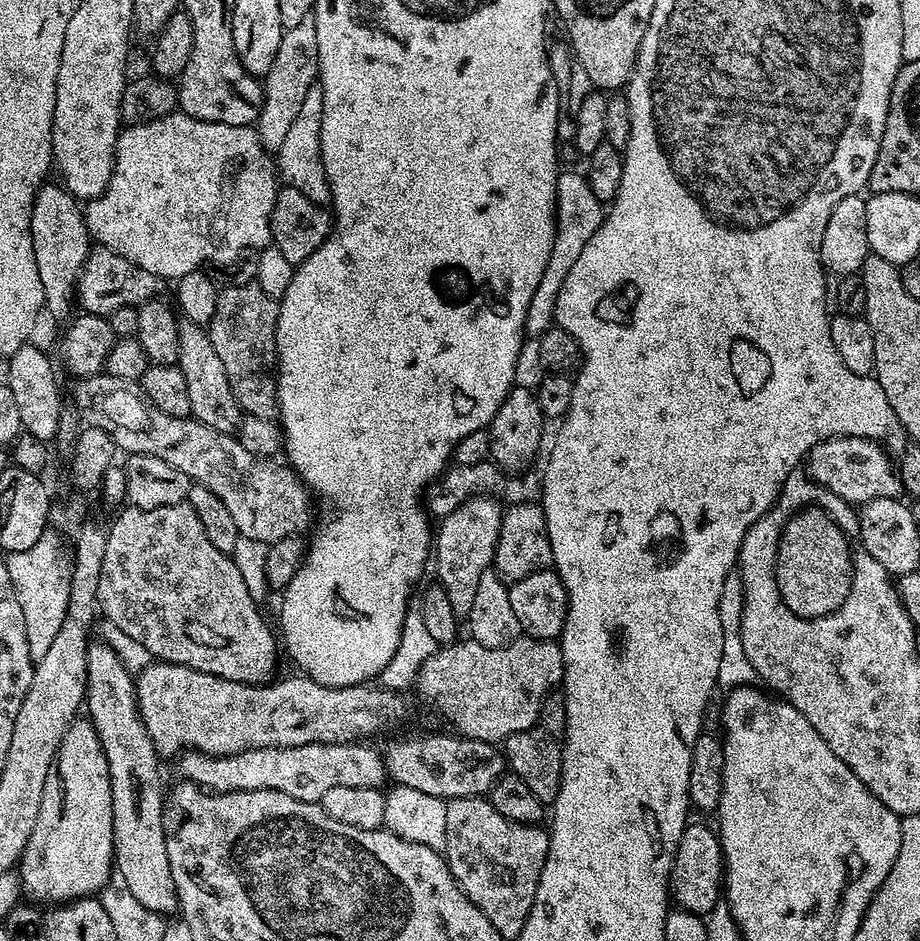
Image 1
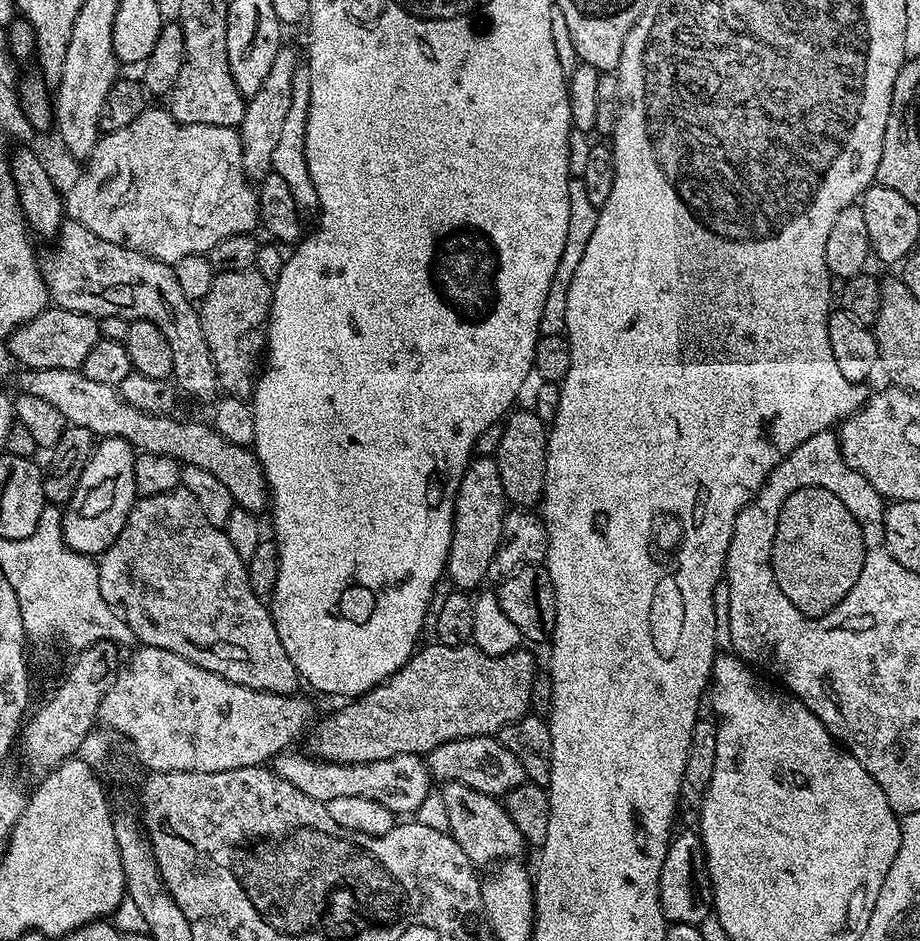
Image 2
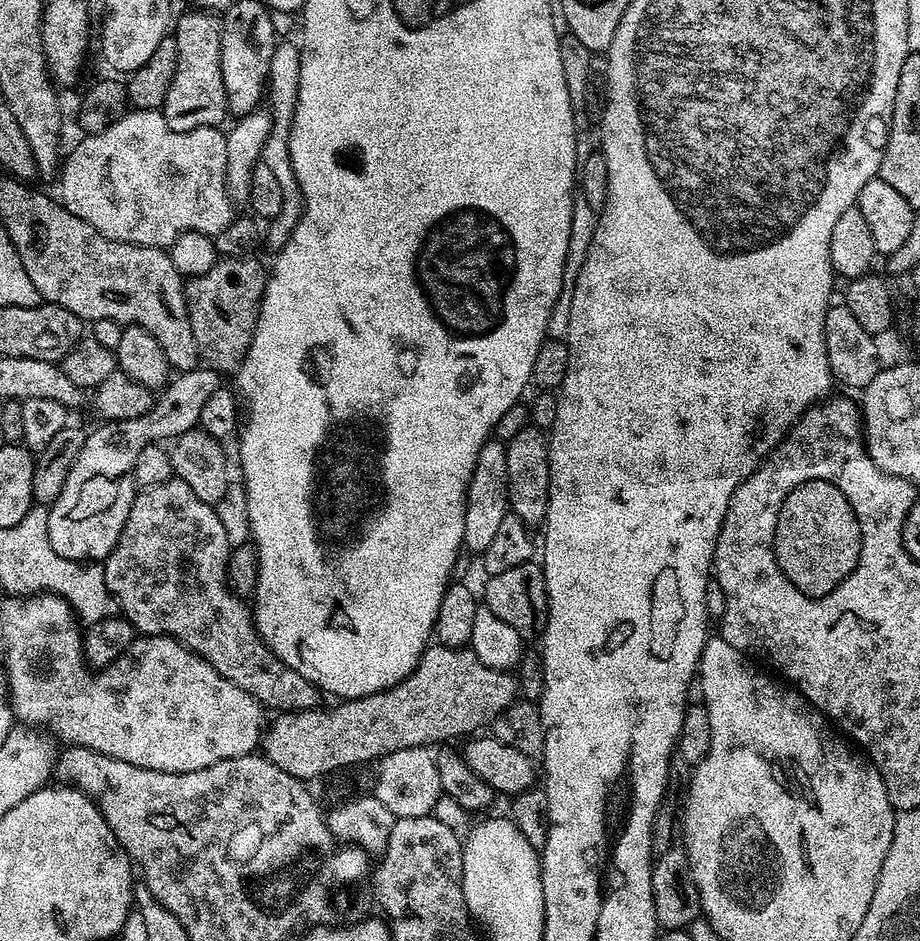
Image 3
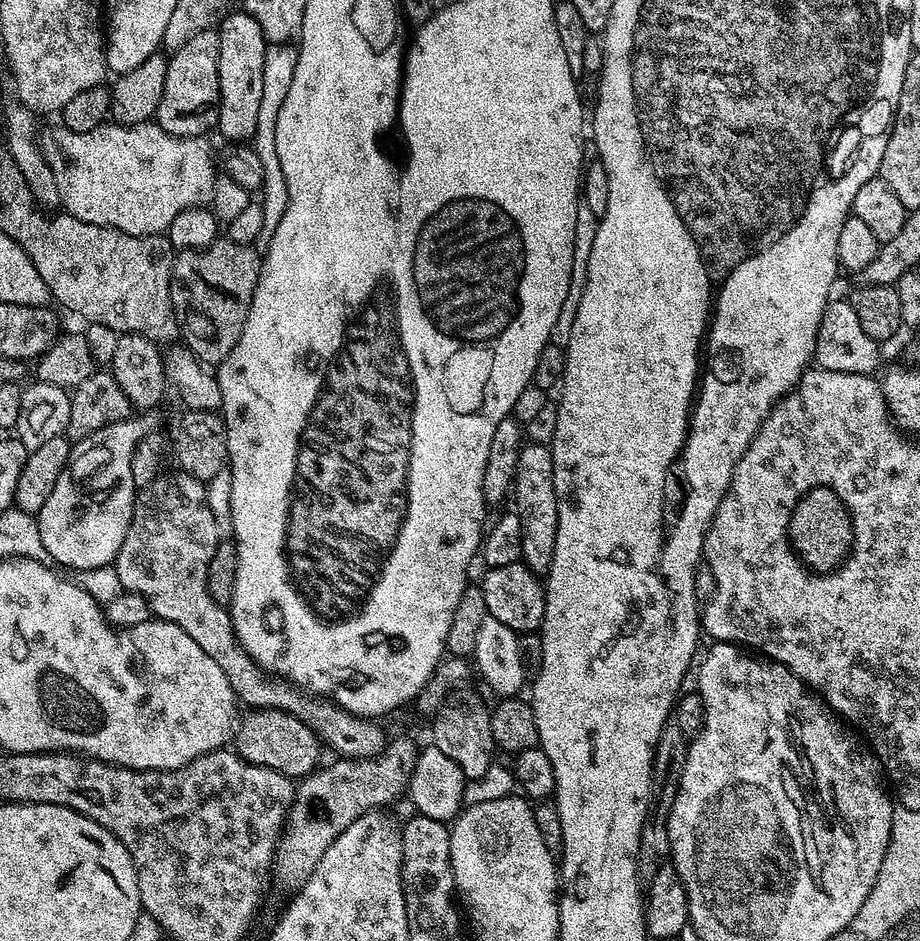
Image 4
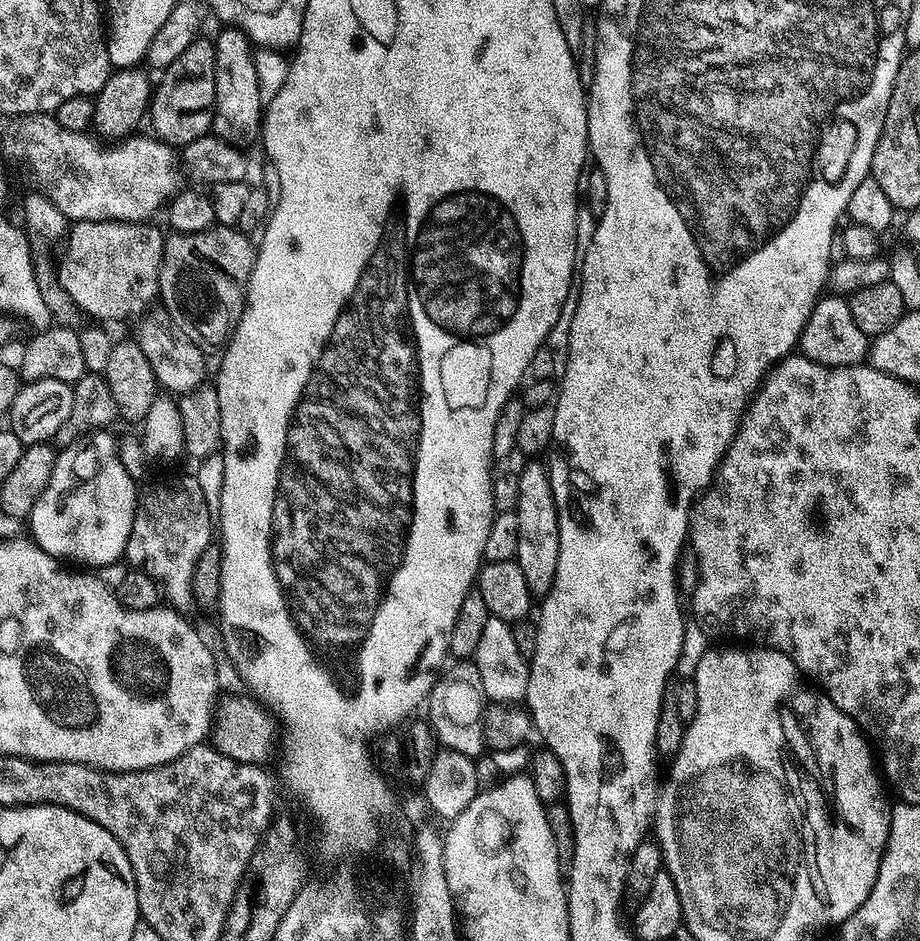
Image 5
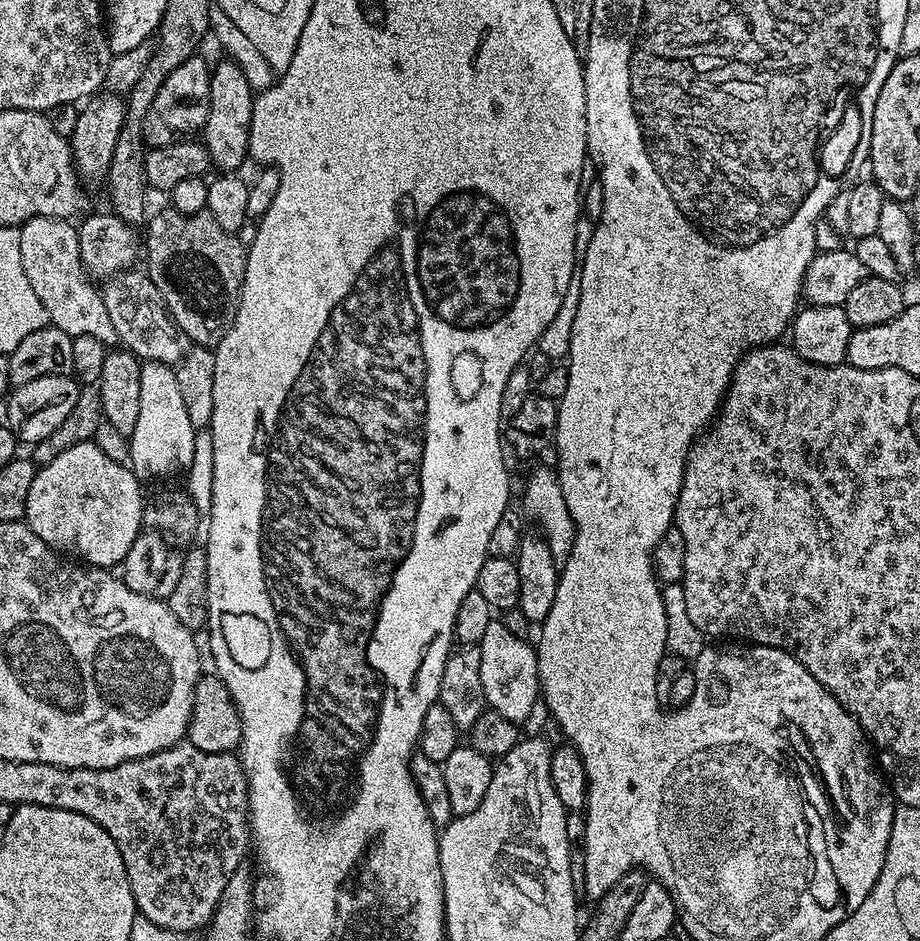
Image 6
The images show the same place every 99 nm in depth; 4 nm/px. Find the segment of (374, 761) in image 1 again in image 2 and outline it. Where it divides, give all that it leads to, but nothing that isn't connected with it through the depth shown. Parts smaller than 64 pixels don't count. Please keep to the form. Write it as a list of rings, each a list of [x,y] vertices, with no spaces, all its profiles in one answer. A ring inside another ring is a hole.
[[[285,750],[275,757],[274,770],[286,782],[298,786],[310,798],[325,802],[334,798],[370,798],[393,814],[410,812],[416,814],[433,791],[434,781],[428,774],[428,765],[419,756],[395,756],[382,762],[365,764],[331,764],[317,760],[311,755],[299,756],[296,750]]]

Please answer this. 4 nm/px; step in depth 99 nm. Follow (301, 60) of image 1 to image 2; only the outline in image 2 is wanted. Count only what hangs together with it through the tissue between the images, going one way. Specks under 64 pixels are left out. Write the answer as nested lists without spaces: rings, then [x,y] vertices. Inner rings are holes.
[[[288,46],[278,50],[278,58],[274,58],[274,66],[270,66],[270,74],[266,74],[266,82],[262,82],[262,90],[254,94],[244,106],[244,117],[238,125],[242,142],[242,166],[249,180],[259,182],[267,178],[272,171],[272,155],[278,137],[282,134],[282,126],[286,123],[286,114],[290,111],[290,98],[294,78],[292,72],[298,67],[296,52]]]

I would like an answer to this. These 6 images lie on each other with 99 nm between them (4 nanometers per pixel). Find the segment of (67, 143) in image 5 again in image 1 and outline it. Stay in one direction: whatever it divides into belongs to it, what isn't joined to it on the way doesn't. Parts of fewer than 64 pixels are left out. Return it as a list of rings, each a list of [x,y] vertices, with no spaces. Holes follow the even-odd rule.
[[[177,110],[171,112],[169,116],[163,116],[157,120],[129,123],[121,131],[120,137],[116,139],[116,161],[110,182],[101,196],[97,196],[95,200],[87,201],[84,208],[84,221],[88,227],[89,237],[99,247],[114,250],[114,254],[122,254],[122,258],[134,262],[134,266],[142,266],[142,270],[150,270],[150,274],[159,276],[161,281],[175,282],[186,274],[201,271],[211,261],[234,258],[234,254],[238,254],[238,250],[246,250],[247,248],[259,250],[269,247],[272,244],[270,214],[274,210],[277,191],[277,161],[266,151],[255,127],[243,128],[242,126],[215,124],[188,116]]]

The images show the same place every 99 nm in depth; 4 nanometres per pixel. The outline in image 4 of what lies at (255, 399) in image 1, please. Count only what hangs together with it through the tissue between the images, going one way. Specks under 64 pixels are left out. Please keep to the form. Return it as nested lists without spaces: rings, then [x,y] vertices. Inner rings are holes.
[[[217,238],[209,248],[180,250],[172,261],[170,302],[183,343],[200,363],[218,366],[238,346],[252,295],[260,277],[261,253],[251,244]]]

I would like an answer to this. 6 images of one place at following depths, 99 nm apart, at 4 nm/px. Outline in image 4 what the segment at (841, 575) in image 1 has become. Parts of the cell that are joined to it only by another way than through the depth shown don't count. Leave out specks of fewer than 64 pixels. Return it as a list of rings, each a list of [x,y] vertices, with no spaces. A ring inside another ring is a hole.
[[[811,488],[792,508],[788,543],[801,564],[817,574],[839,568],[852,550],[852,516],[842,498],[829,488]]]

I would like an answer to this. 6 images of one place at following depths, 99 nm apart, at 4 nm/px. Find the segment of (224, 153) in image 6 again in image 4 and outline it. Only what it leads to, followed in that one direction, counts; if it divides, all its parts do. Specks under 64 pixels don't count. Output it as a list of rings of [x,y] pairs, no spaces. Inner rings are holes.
[[[243,10],[229,11],[218,25],[220,45],[218,46],[218,78],[220,79],[220,113],[216,119],[218,132],[228,142],[248,142],[258,130],[258,109],[262,103],[262,66],[266,59],[268,41],[262,34],[262,26],[250,13]]]

